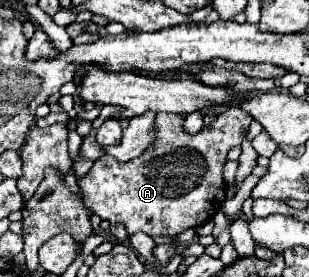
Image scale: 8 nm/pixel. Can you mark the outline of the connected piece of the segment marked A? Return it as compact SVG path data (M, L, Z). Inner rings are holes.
M228 106L210 126L204 126L198 134L190 134L184 130L184 114L158 114L156 116L156 140L144 154L132 158L128 162L116 162L116 158L102 156L94 162L90 172L78 182L80 196L94 214L110 224L122 224L128 236L136 232L144 232L152 238L156 236L176 236L184 230L202 226L208 222L226 200L226 182L222 176L226 154L232 146L240 146L246 130L252 122L250 114L246 114L240 106Z

